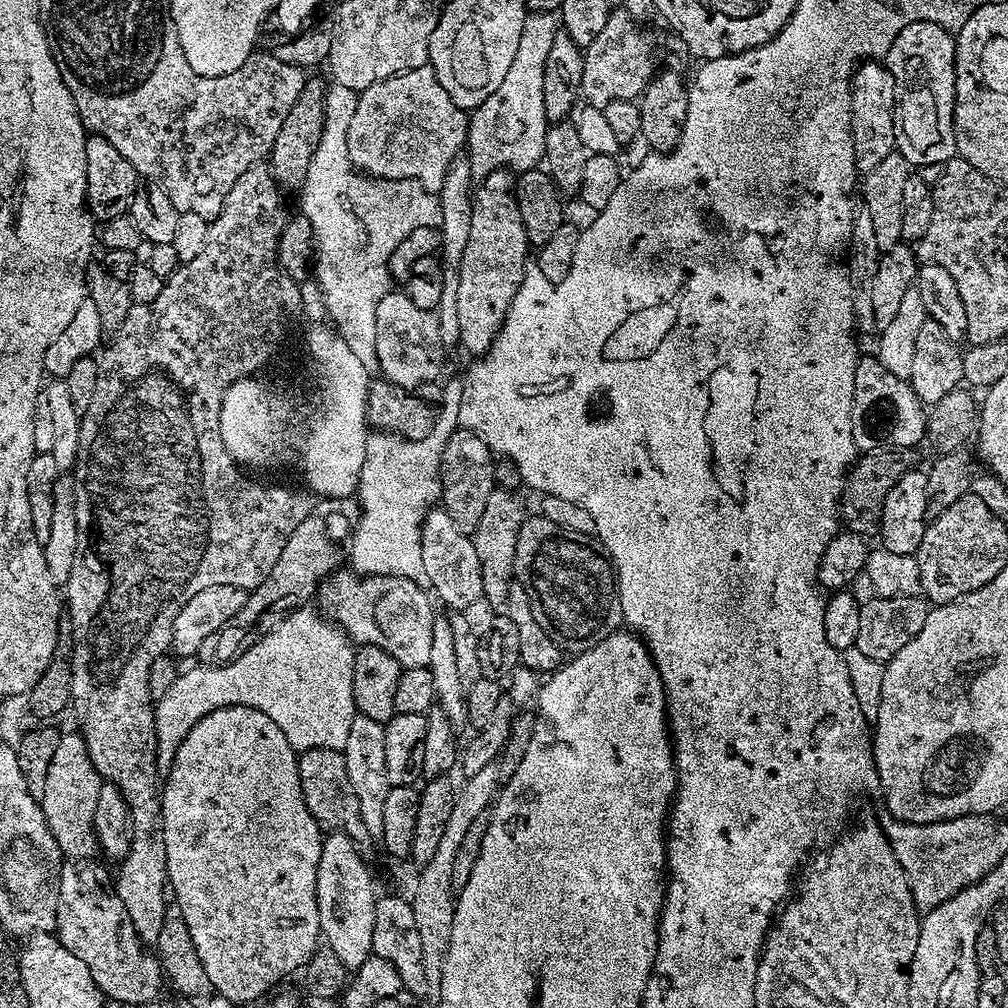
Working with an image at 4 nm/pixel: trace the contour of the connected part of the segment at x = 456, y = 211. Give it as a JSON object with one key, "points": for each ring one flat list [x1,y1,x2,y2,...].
{"points":[[459,156,451,164,446,178,438,193,440,201,440,229,443,234,443,242,439,252,440,264,443,266,442,299,436,309,439,318,439,330,441,339,446,348,457,347,460,342,458,319,458,287,461,281,462,253,466,250,467,239,470,238,470,225,472,215,472,187,474,177,469,168,469,162,465,157]]}

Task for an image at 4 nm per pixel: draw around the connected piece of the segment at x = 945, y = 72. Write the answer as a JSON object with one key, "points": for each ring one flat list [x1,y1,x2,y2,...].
{"points":[[919,20,910,22,894,38,886,57,888,73,894,78,894,118,895,151,906,158,910,166,916,164,936,164,943,166,946,161,956,156,954,142,954,82,956,81,956,38,949,29,934,22]]}

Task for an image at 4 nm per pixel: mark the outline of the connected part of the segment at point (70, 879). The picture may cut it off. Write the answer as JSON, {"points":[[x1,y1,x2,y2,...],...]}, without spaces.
{"points":[[74,858,61,867,61,912,56,924,57,939,70,954,86,962,98,990,102,990,109,1001,141,1006,151,1000,159,1000,165,981,143,980,136,976,139,972,152,976,156,968,158,972,157,957,141,942,124,902,118,898,113,875,96,862,92,858]]}

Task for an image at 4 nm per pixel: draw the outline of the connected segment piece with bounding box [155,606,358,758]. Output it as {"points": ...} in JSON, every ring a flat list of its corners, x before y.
{"points":[[305,606,295,609,288,613,276,627,270,629,257,644,245,648,235,660,231,663,201,663,201,668,188,668,164,693,159,693,156,705,156,739,158,741,158,752,161,757,175,757,180,751,180,745,183,744,186,734,190,734,190,730,194,730,194,726,198,722,202,722,202,718,206,718,206,714,210,714,219,708,226,706,246,706,247,708,256,708,260,712,265,712,274,723,278,726,278,730,282,730,282,734,286,734,286,738,292,744,292,747,297,750,305,748,338,748,344,749,346,746,346,737,350,734,350,722,354,722,356,717,356,703,354,702,354,658,356,657,356,648,351,640,344,632,344,629,339,624,328,619,327,616,319,611,313,610,311,607]]}

